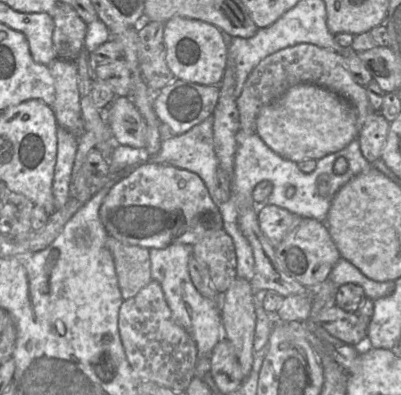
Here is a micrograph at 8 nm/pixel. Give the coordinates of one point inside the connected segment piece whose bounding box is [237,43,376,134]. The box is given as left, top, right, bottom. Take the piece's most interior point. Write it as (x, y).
(303, 63)

